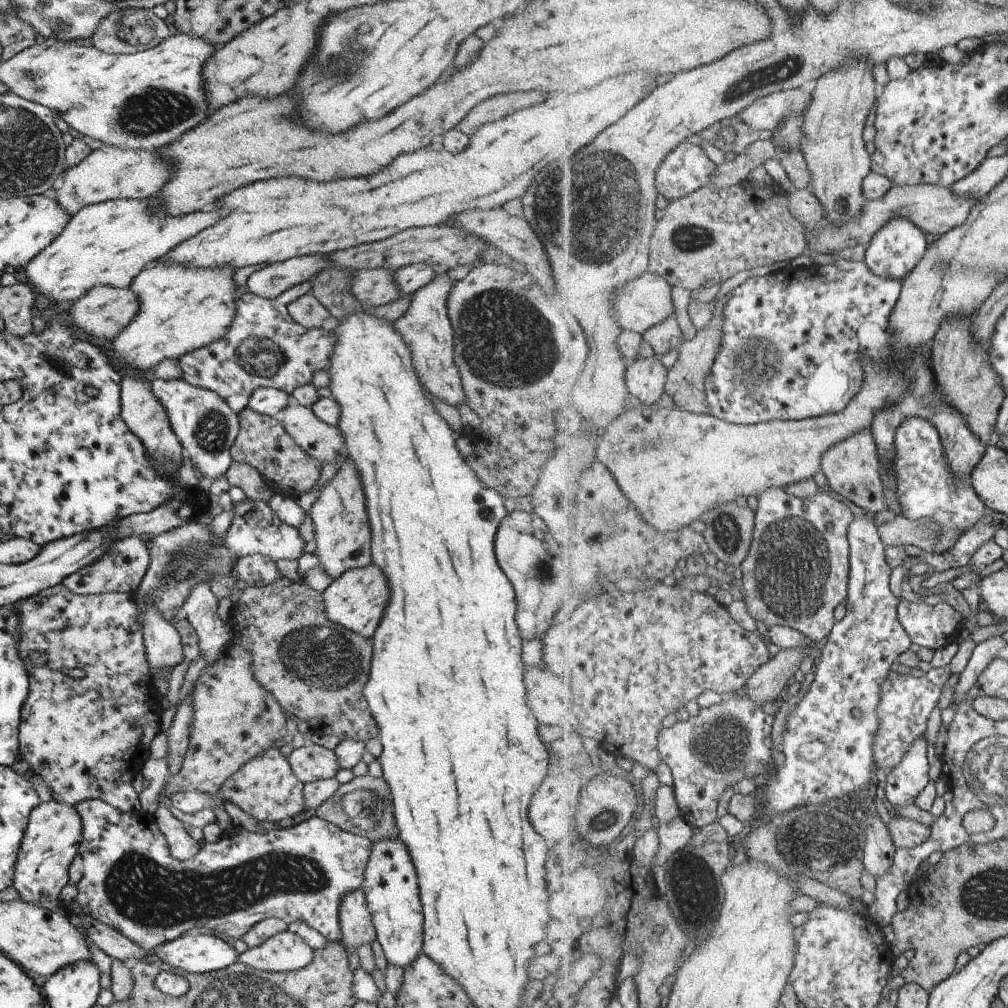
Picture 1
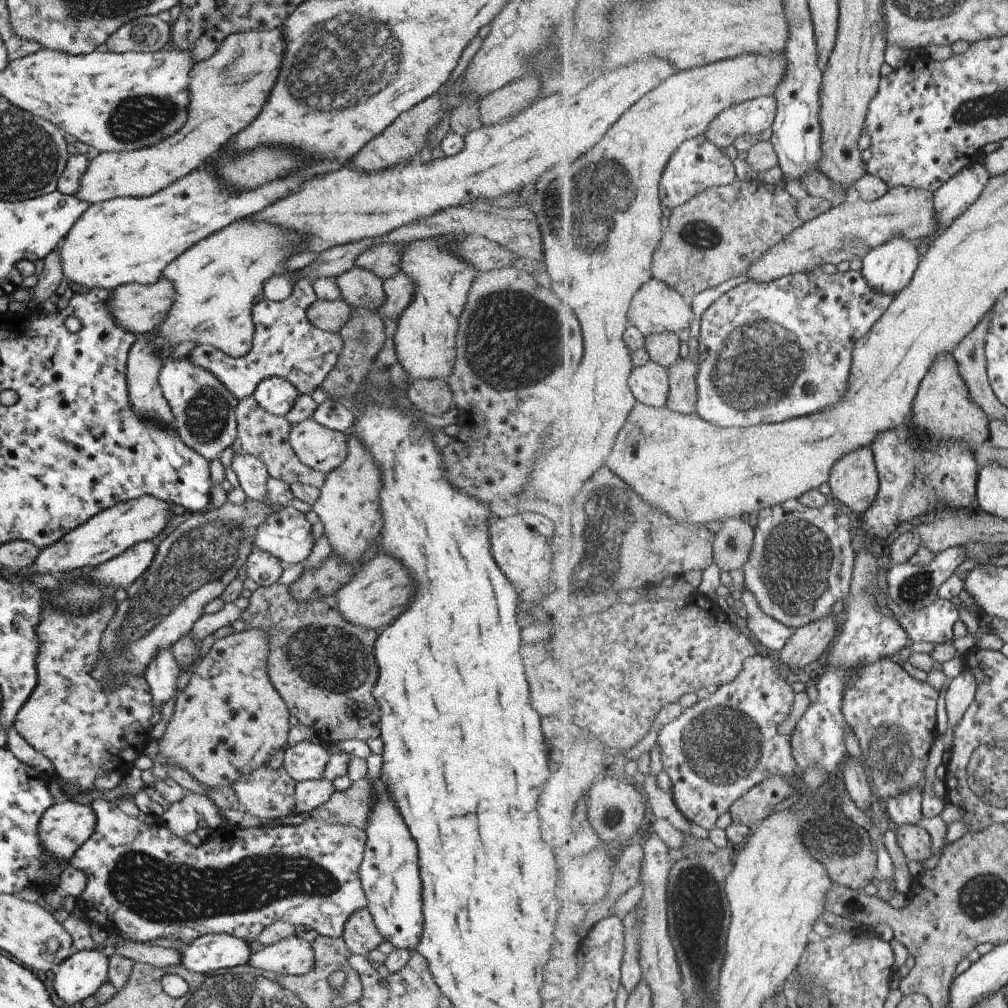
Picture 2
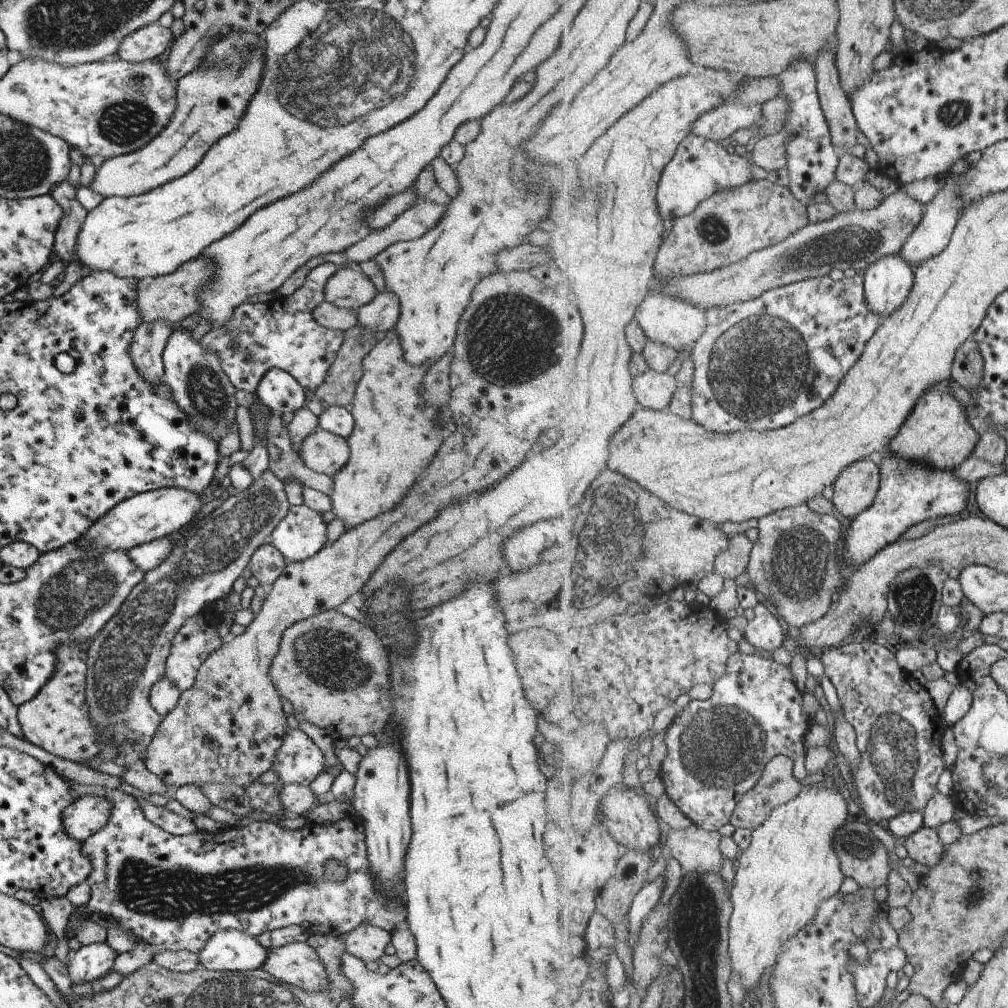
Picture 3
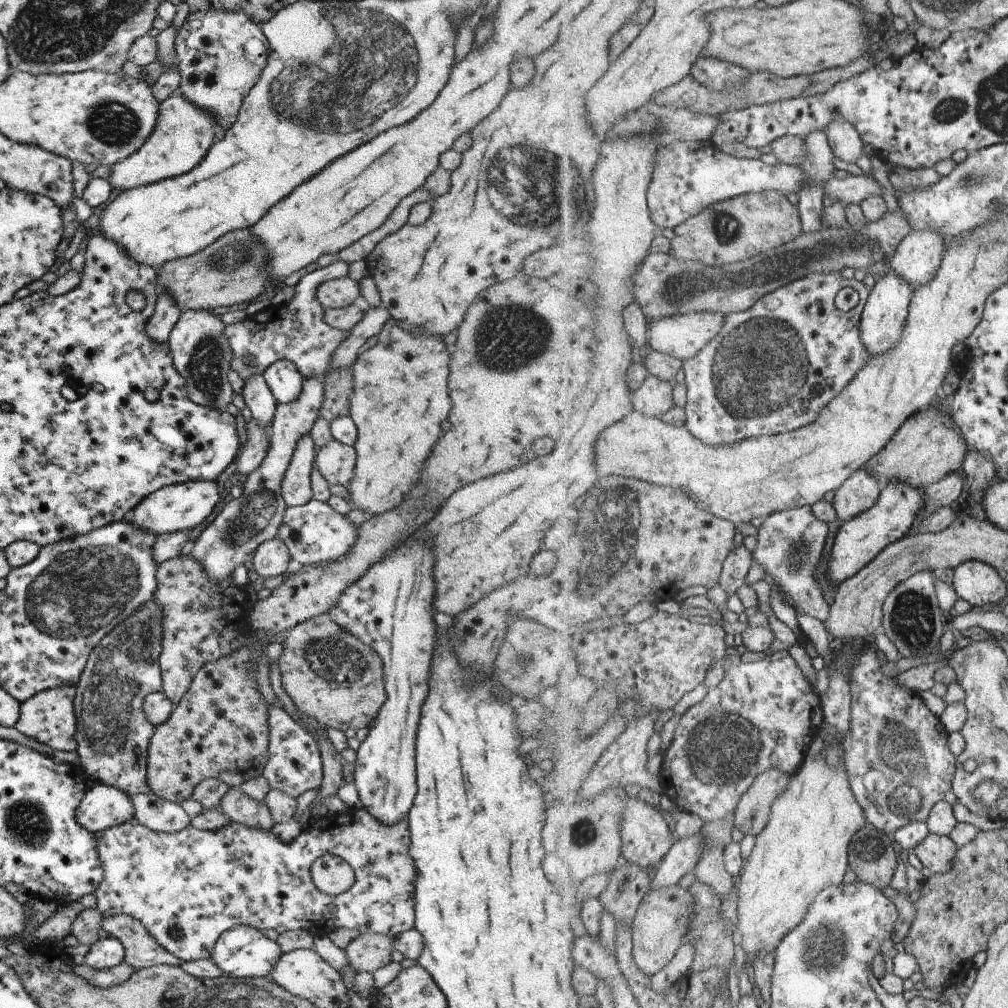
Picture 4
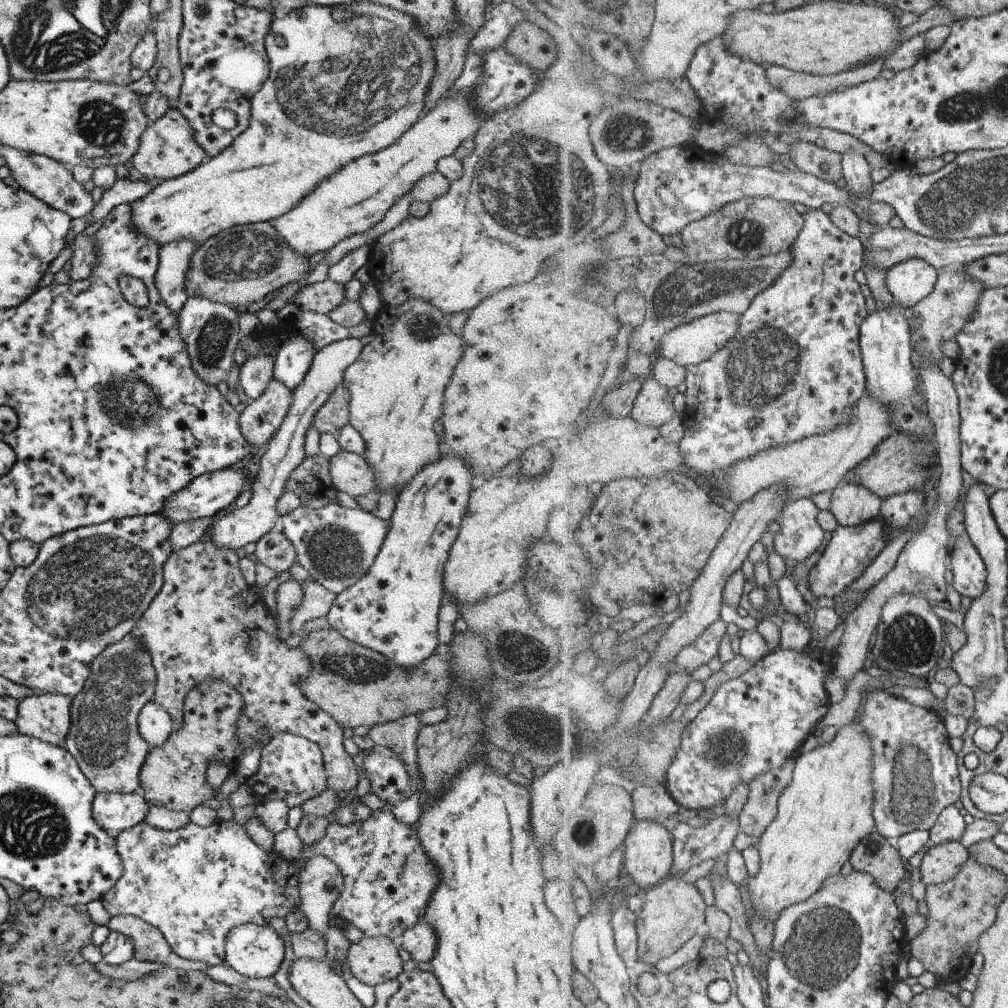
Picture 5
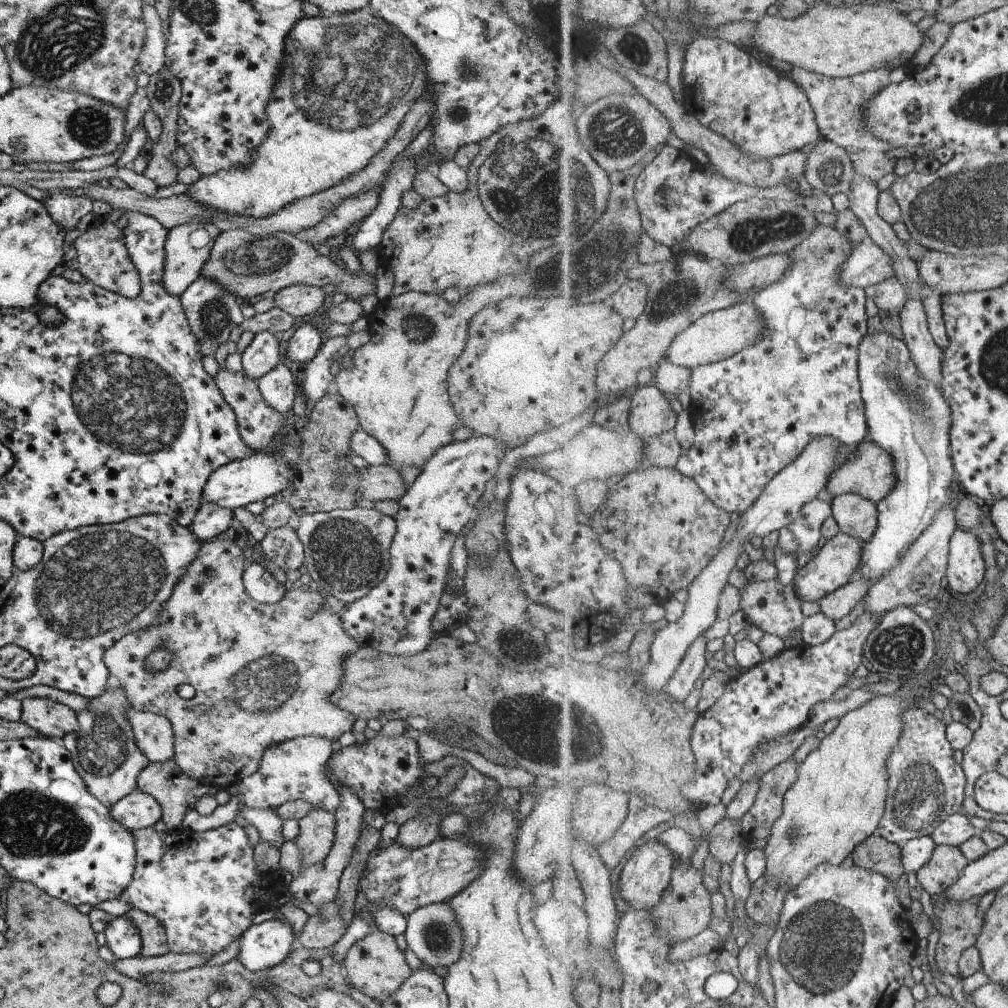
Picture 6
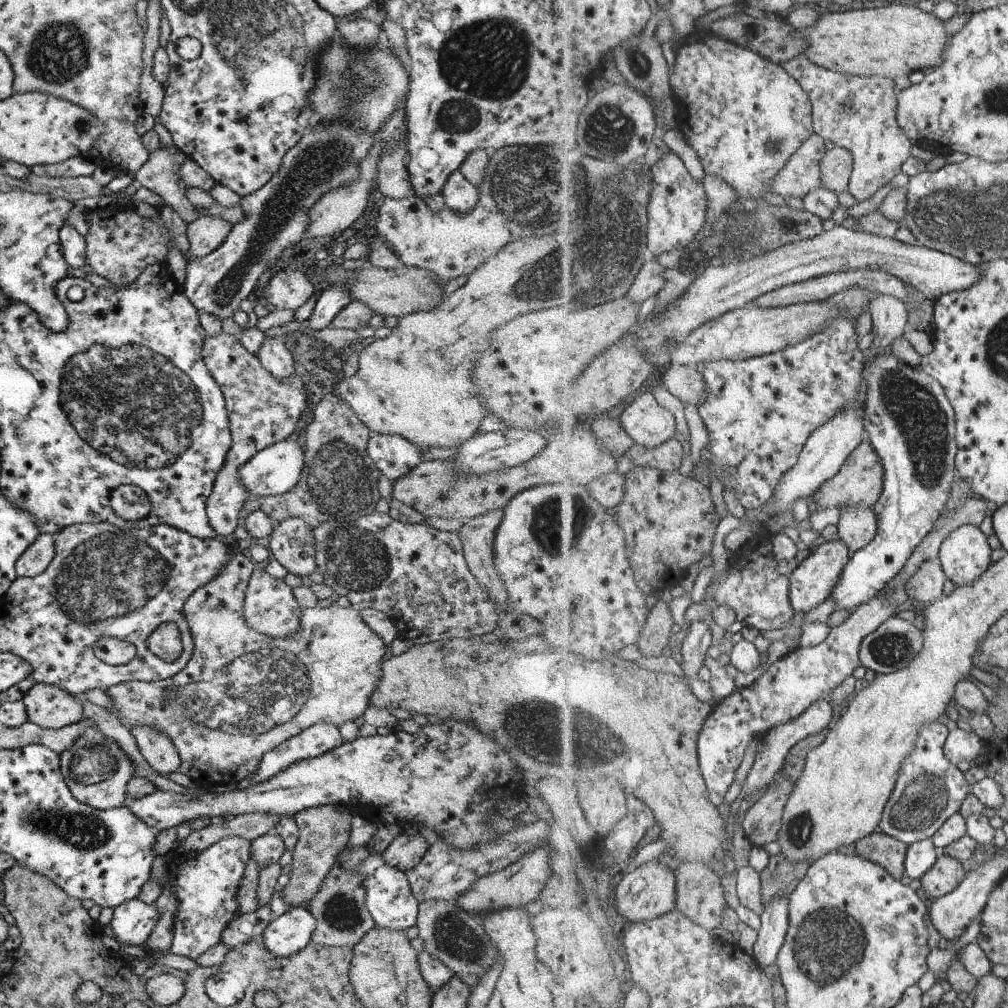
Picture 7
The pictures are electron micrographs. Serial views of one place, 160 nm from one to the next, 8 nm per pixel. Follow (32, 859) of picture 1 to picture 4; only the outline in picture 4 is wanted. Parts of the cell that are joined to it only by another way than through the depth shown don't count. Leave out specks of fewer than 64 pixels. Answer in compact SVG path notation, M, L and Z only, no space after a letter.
M94 783L75 809L78 825L92 833L116 827L134 816L131 799L119 789Z

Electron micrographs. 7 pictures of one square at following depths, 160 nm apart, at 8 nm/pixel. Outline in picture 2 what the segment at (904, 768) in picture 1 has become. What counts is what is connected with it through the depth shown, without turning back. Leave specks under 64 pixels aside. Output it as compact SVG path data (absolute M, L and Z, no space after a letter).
M922 787L908 791L889 799L887 812L891 820L899 827L903 825L919 825L923 820L924 812L921 810L924 792Z

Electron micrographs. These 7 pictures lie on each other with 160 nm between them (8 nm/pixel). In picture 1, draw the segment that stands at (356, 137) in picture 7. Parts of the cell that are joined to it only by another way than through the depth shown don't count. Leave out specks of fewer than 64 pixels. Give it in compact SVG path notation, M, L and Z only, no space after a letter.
M154 377L150 381L150 389L167 413L171 430L180 442L182 458L192 460L205 482L224 475L231 464L230 446L238 433L237 414L216 392L193 386L183 378L163 380Z

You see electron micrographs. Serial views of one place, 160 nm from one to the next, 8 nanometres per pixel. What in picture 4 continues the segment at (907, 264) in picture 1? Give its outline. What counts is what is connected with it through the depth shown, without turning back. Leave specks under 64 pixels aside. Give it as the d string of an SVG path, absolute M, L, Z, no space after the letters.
M890 270L882 279L876 280L860 322L861 338L867 347L869 358L886 353L888 356L889 352L900 344L904 336L913 293L910 284L893 270Z

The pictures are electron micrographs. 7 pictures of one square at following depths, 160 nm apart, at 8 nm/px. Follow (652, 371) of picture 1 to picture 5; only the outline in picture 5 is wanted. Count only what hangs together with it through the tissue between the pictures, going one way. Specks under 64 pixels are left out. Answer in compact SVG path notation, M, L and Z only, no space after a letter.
M653 377L645 379L632 416L644 426L661 429L667 425L676 416L669 390Z

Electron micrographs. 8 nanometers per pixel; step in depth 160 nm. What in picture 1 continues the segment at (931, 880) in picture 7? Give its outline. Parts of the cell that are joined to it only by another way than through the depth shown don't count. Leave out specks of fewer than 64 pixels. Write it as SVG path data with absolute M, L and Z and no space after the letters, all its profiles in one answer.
M897 815L888 824L893 842L901 848L917 848L925 840L929 840L932 829L925 820L911 820L910 818Z

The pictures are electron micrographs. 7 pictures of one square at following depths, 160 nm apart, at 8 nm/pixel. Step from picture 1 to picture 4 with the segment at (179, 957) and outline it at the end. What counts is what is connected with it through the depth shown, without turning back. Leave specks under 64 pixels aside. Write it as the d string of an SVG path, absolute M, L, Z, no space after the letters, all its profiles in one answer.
M241 925L224 930L219 935L212 948L210 958L225 975L237 978L268 978L281 953L279 945L274 940L265 937L253 927Z

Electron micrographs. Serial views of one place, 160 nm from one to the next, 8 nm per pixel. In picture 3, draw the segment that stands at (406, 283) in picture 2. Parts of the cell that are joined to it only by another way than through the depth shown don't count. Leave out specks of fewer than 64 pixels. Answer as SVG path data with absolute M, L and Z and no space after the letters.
M383 290L356 310L356 322L371 332L386 332L394 328L398 310L397 297Z

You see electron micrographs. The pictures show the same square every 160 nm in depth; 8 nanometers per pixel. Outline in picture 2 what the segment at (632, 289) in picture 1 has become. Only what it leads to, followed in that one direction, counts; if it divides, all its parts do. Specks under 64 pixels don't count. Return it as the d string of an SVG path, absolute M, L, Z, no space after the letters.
M654 276L636 292L628 315L631 324L637 326L646 337L661 333L678 335L683 330L697 328L696 314L688 299L683 298L683 294L669 286L669 283L656 279Z

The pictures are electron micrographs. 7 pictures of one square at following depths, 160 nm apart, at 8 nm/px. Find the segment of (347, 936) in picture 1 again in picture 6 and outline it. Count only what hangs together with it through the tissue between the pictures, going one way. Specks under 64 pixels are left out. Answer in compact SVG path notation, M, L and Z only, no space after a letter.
M370 930L364 938L351 944L341 963L348 985L381 1006L386 998L393 995L412 974L403 953L397 948L394 938L389 934Z

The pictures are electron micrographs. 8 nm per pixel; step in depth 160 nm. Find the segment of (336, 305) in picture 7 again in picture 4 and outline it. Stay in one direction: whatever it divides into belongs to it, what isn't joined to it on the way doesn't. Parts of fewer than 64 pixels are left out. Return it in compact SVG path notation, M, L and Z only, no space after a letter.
M288 360L273 361L262 375L277 403L291 402L301 392L303 382L301 373Z

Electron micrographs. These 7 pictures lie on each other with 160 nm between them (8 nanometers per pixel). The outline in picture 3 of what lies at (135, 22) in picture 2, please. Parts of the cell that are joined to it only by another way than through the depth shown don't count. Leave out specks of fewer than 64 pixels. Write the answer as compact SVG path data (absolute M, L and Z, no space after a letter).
M156 22L141 27L122 38L117 49L118 58L130 63L140 63L157 58L170 46L172 34Z

